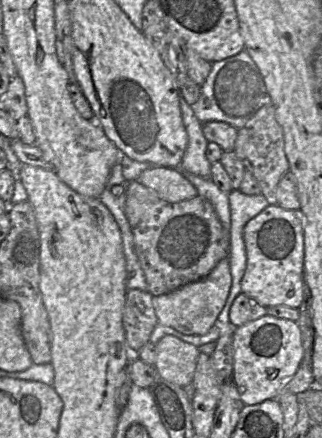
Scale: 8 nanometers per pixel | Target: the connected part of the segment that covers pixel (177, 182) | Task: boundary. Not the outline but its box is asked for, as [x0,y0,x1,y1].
[137,166,198,203]

